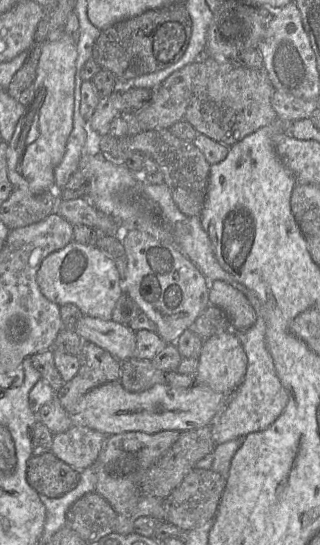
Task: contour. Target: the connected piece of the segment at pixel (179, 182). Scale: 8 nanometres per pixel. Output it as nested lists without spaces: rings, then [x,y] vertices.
[[[169,129],[141,131],[133,136],[115,137],[107,133],[95,134],[100,143],[102,154],[114,162],[125,162],[135,152],[152,158],[164,176],[164,183],[169,187],[178,209],[186,216],[200,216],[203,210],[208,188],[210,164],[193,141],[182,140]]]

